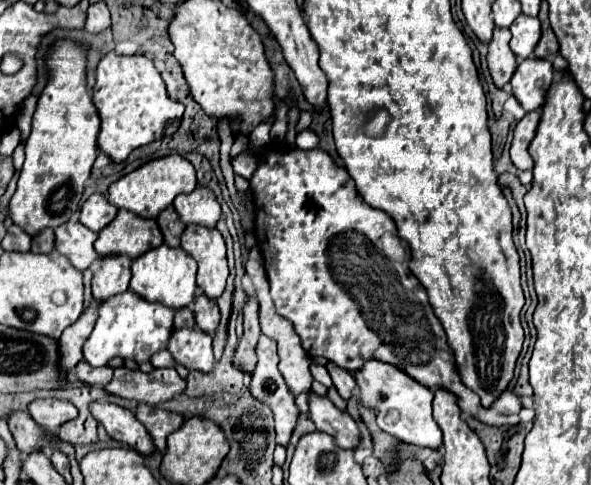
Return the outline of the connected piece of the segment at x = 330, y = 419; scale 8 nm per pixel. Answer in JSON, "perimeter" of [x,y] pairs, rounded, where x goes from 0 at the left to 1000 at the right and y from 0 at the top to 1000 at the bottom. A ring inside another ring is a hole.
{"perimeter":[[[526,812],[523,862],[530,866],[536,887],[563,899],[563,907],[574,924],[580,924],[580,928],[607,924],[611,891],[607,891],[601,866],[587,849],[577,849],[574,841],[567,841],[567,833],[557,821]]]}

